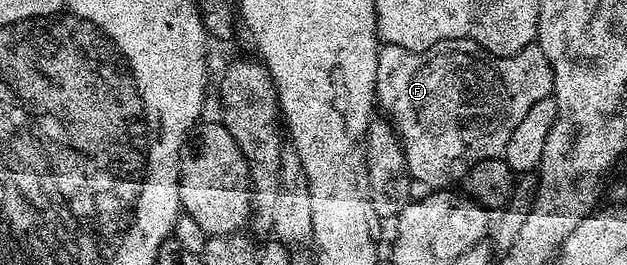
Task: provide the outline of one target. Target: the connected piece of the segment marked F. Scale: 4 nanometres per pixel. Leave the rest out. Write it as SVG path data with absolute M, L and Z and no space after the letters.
M459 38L458 40L442 40L434 44L434 48L429 50L407 50L398 48L398 44L381 45L378 52L378 80L376 81L376 101L379 109L384 109L392 126L395 127L396 136L400 139L400 144L404 150L405 164L407 171L413 179L424 188L448 188L453 184L459 183L463 175L472 169L474 164L478 164L487 158L499 158L506 148L506 140L510 140L510 135L514 133L514 127L526 116L526 111L530 109L530 104L538 104L538 100L549 97L552 92L552 69L546 60L546 56L540 50L540 47L533 44L522 48L514 56L500 58L497 54L488 54L480 45L469 38Z

